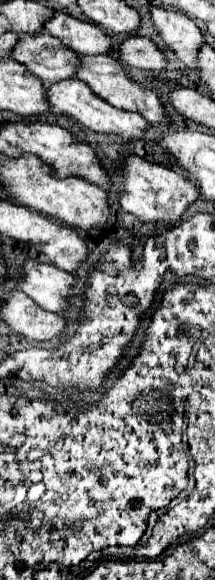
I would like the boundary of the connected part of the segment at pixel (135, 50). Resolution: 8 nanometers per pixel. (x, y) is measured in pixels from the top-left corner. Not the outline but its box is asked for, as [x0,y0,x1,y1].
[120,36,168,72]

